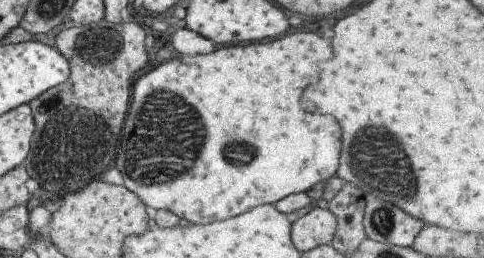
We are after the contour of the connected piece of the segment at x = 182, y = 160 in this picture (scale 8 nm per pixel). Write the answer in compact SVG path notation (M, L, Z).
M290 33L282 35L276 41L268 43L246 43L246 45L216 46L207 54L172 56L156 67L140 74L132 85L132 101L122 125L122 141L118 145L118 153L114 159L116 169L122 173L124 187L132 191L146 207L166 209L174 213L178 219L186 219L188 223L210 223L218 219L226 219L238 215L250 207L262 203L276 203L279 199L308 191L318 181L324 181L334 176L340 153L340 125L332 121L332 117L316 117L316 113L304 113L298 107L300 91L318 79L318 65L330 57L330 47L314 33Z

